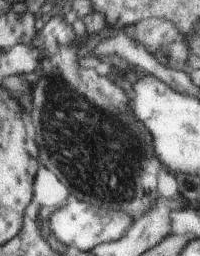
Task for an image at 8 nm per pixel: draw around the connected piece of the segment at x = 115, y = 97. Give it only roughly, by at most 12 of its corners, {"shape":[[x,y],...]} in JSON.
{"shape":[[52,16],[29,106],[78,200],[145,214],[164,164],[127,93]]}

